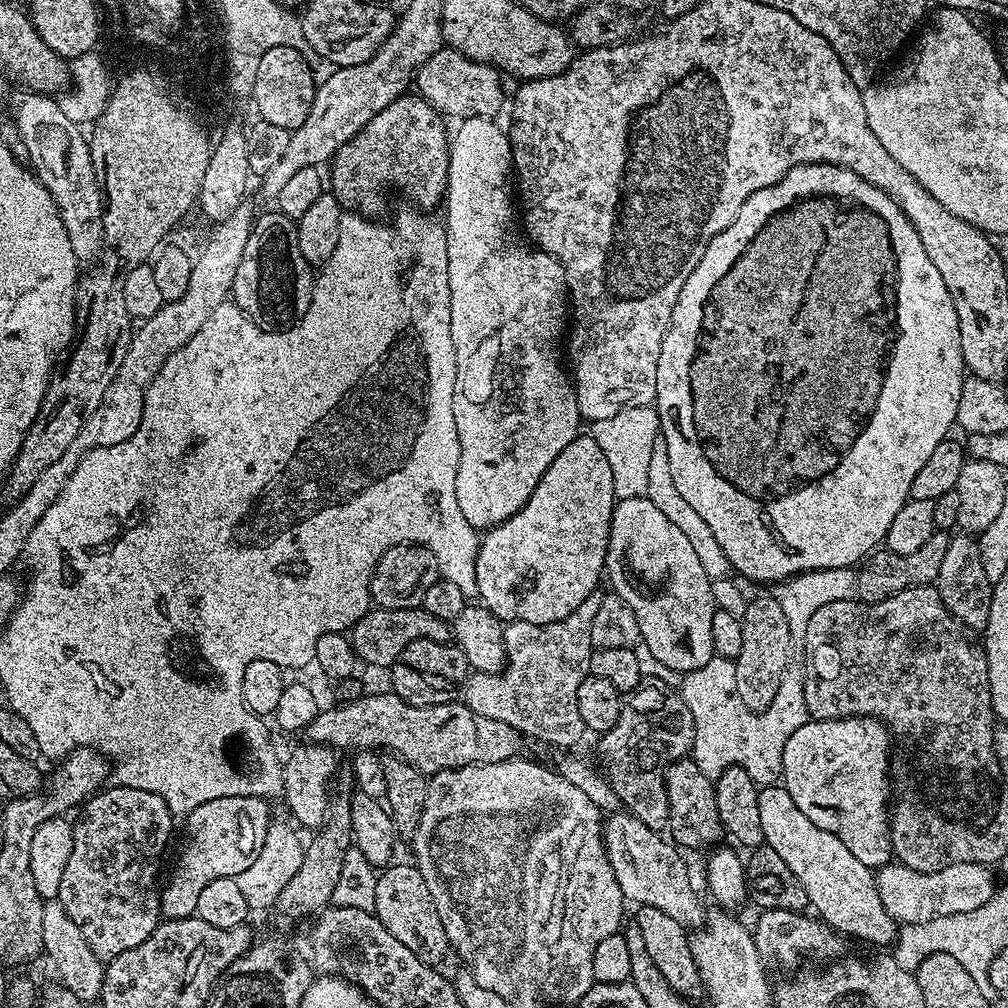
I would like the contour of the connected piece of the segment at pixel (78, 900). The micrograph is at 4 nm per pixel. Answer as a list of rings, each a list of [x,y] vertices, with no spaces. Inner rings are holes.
[[[119,786],[105,787],[85,800],[78,815],[80,817],[75,817],[72,826],[74,846],[70,850],[62,882],[58,885],[56,900],[66,910],[71,921],[82,930],[87,945],[97,958],[107,962],[118,958],[118,954],[126,950],[134,950],[134,946],[142,946],[142,942],[146,942],[146,938],[150,938],[150,934],[162,922],[160,888],[156,884],[156,875],[160,872],[164,847],[172,836],[174,817],[158,794]]]

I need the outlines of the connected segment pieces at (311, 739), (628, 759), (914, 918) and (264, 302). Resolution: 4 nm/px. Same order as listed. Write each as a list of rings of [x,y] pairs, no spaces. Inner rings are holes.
[[[385,690],[380,692],[377,696],[364,696],[361,700],[356,700],[353,704],[340,704],[337,708],[326,707],[320,710],[317,716],[312,722],[310,722],[306,729],[306,736],[308,736],[307,743],[312,746],[327,746],[333,750],[341,750],[340,748],[352,748],[355,749],[359,746],[364,750],[381,750],[380,748],[388,747],[389,753],[395,754],[399,759],[404,760],[410,766],[417,769],[417,771],[424,773],[425,777],[431,778],[438,772],[446,772],[451,768],[466,768],[471,764],[498,764],[500,762],[506,762],[507,760],[517,759],[518,752],[516,752],[516,740],[518,741],[518,734],[508,725],[506,722],[498,722],[494,718],[486,718],[482,714],[478,714],[474,710],[470,710],[467,704],[463,702],[449,702],[446,704],[408,704],[405,700],[397,696],[395,692],[391,690]]]
[[[645,683],[636,689],[623,701],[619,709],[616,724],[608,732],[599,737],[600,740],[600,764],[603,775],[606,777],[610,788],[620,799],[621,805],[628,815],[633,816],[654,832],[663,833],[668,827],[668,799],[664,790],[663,779],[659,775],[644,776],[644,772],[663,770],[678,760],[683,760],[691,753],[694,742],[694,724],[688,707],[680,699],[675,691],[667,687],[659,688],[656,684]]]
[[[889,862],[875,873],[876,889],[897,925],[921,924],[950,914],[966,914],[966,910],[978,910],[996,895],[998,883],[992,877],[993,869],[983,864],[959,864],[946,866],[937,872],[910,870],[905,864]]]
[[[278,210],[271,211],[265,216],[255,217],[250,238],[246,238],[246,250],[242,250],[242,262],[238,262],[238,274],[234,274],[230,296],[265,334],[279,334],[285,328],[299,324],[306,314],[312,301],[314,268],[306,262],[306,258],[302,258],[302,250],[298,250],[296,221],[286,218]]]

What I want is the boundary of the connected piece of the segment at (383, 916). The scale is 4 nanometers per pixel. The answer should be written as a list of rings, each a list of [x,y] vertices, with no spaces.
[[[393,863],[385,867],[376,878],[376,903],[374,915],[410,950],[423,964],[439,965],[444,955],[449,955],[450,945],[446,938],[446,930],[442,926],[442,918],[438,918],[438,910],[434,906],[434,898],[430,898],[430,890],[426,890],[426,878],[422,878],[420,869],[415,863]]]

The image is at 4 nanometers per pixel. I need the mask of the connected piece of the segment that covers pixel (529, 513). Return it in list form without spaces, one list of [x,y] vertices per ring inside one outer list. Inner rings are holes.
[[[590,434],[577,435],[570,446],[550,462],[527,502],[511,518],[483,533],[476,555],[474,589],[475,595],[480,595],[479,603],[501,622],[521,620],[530,624],[553,624],[574,614],[591,592],[601,587],[616,502],[614,477],[602,449]]]

